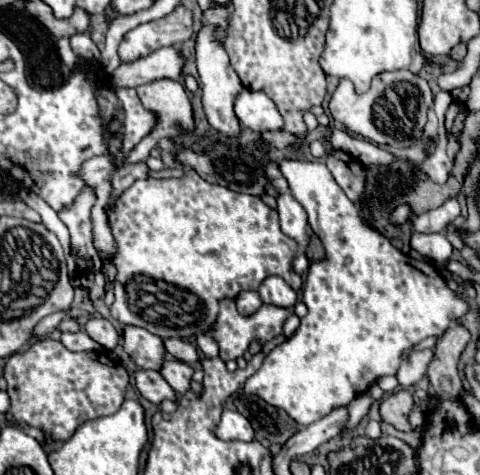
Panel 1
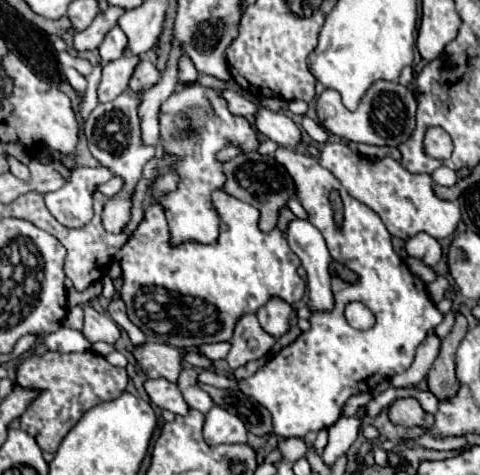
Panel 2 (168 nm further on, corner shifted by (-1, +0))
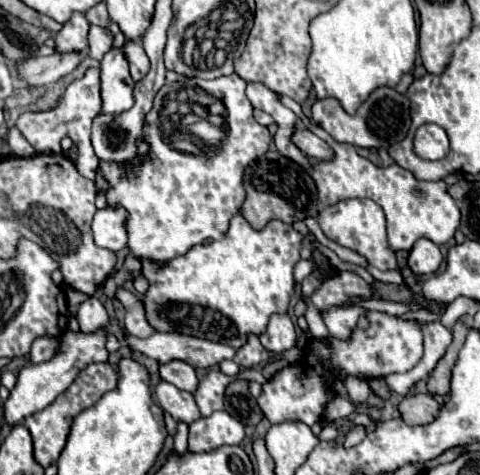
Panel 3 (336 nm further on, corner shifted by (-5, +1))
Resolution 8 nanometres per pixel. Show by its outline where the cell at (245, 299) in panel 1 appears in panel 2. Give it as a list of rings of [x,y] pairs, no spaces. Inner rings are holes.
[[[243,314],[235,324],[235,334],[231,340],[231,350],[227,354],[227,364],[235,370],[251,360],[259,360],[271,350],[273,344],[275,338],[261,328],[257,316]]]

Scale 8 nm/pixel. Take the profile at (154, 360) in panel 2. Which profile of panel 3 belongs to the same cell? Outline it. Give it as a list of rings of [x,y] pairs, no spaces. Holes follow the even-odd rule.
[[[181,361],[165,363],[165,367],[161,367],[159,371],[161,371],[161,377],[163,377],[165,381],[173,383],[175,387],[179,387],[179,389],[183,389],[183,391],[189,391],[189,393],[195,393],[195,391],[197,391],[199,379],[195,377],[193,367],[189,367],[187,363],[181,363]]]

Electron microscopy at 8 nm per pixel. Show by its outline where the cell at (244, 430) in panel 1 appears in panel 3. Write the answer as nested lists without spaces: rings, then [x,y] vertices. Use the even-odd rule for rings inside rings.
[[[215,411],[209,417],[189,425],[189,453],[209,453],[221,445],[239,445],[245,431],[227,411]]]

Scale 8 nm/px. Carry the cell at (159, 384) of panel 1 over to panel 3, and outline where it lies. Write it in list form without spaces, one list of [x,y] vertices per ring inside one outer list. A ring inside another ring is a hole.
[[[161,381],[161,383],[155,387],[155,397],[157,397],[157,403],[159,403],[175,421],[183,421],[183,423],[191,425],[193,421],[197,421],[197,419],[201,417],[193,395],[187,393],[187,391],[177,389],[175,385],[171,385],[171,383],[167,383],[167,381]]]

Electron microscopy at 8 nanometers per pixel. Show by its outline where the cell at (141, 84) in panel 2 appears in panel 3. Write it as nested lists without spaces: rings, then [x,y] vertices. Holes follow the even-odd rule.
[[[127,41],[127,43],[121,47],[121,53],[123,53],[123,57],[125,57],[127,63],[129,63],[131,77],[133,77],[135,81],[141,81],[141,79],[147,75],[147,71],[149,71],[149,59],[147,59],[147,55],[145,55],[143,45],[133,43],[133,41]]]

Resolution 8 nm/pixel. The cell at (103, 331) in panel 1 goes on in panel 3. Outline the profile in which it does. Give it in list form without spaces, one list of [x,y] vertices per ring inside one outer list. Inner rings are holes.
[[[89,297],[85,303],[79,305],[77,321],[83,333],[93,333],[101,327],[109,327],[109,315],[97,297]]]

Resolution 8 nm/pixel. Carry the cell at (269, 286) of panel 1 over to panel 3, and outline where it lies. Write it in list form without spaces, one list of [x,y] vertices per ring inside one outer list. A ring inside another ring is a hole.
[[[273,315],[265,335],[261,335],[261,345],[269,353],[283,353],[291,349],[295,341],[297,341],[297,331],[287,315]]]

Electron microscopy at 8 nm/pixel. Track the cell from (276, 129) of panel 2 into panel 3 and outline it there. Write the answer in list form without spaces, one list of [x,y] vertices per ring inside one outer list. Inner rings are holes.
[[[297,129],[293,135],[293,141],[307,157],[313,157],[317,161],[331,161],[335,155],[333,149],[309,129]]]

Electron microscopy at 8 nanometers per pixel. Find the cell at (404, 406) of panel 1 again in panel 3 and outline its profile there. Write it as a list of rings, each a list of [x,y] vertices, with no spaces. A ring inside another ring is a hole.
[[[421,393],[407,395],[399,403],[401,417],[407,425],[427,425],[433,421],[433,417],[437,417],[439,409],[441,409],[439,403],[431,395],[421,395]]]

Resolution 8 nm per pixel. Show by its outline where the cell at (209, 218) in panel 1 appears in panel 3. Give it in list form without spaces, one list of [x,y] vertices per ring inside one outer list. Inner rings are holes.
[[[235,215],[231,221],[225,239],[217,243],[203,243],[193,247],[179,259],[165,263],[165,267],[155,269],[153,263],[143,263],[143,277],[149,281],[149,291],[145,293],[145,311],[147,321],[157,331],[181,331],[185,335],[197,335],[209,341],[225,343],[233,349],[239,349],[247,343],[247,335],[263,335],[273,313],[287,313],[291,295],[295,291],[293,267],[301,259],[301,241],[303,237],[287,223],[269,221],[267,233],[259,233],[241,217]],[[189,295],[189,301],[177,301]]]

